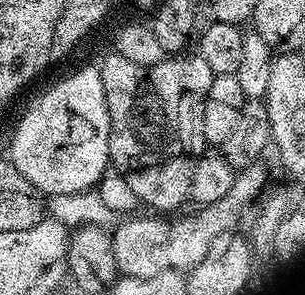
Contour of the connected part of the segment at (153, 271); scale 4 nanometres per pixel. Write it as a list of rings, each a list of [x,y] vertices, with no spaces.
[[[258,162],[240,169],[233,177],[227,195],[219,198],[219,202],[198,207],[194,216],[177,214],[172,218],[162,218],[157,214],[145,214],[149,216],[142,220],[122,219],[125,221],[121,225],[118,223],[111,232],[118,273],[131,278],[155,278],[164,272],[185,274],[190,268],[199,266],[203,258],[207,258],[207,250],[211,250],[211,242],[215,242],[219,234],[244,233],[245,227],[248,224],[250,227],[256,221],[259,201],[267,188],[263,165]]]

